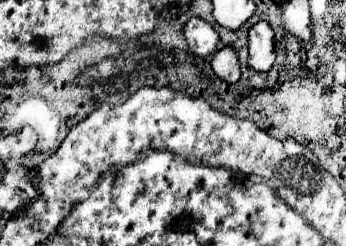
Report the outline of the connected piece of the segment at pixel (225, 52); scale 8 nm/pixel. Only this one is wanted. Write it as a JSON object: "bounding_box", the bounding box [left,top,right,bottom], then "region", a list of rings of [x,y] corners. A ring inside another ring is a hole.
{"bounding_box":[211,48,241,84],"region":[[[221,48],[215,58],[211,60],[211,68],[217,78],[221,78],[227,84],[233,84],[239,80],[241,70],[237,64],[237,54],[233,48]]]}

